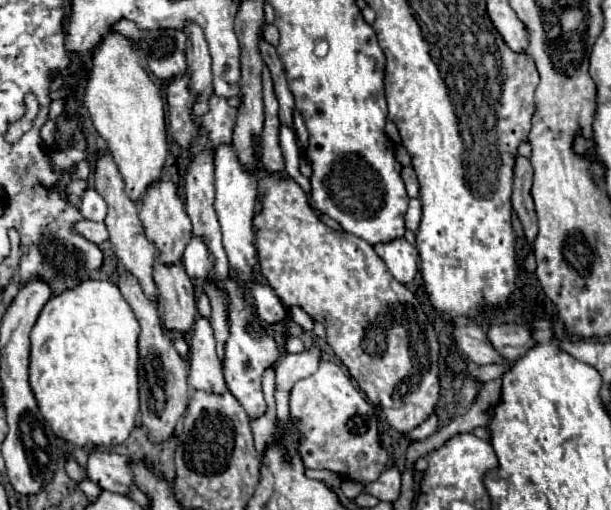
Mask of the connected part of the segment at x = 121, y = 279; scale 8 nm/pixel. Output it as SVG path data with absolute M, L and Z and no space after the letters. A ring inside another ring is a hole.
M130 272L116 274L116 284L124 296L124 300L132 306L138 322L140 322L140 336L138 336L138 378L140 378L140 412L142 412L142 426L148 428L150 438L156 442L166 440L176 424L178 418L186 410L186 362L180 358L176 348L172 346L172 338L164 328L160 314L158 314L158 300L150 300L144 296L140 284Z

